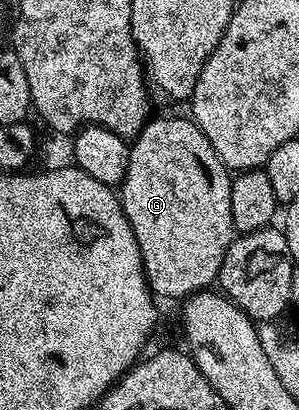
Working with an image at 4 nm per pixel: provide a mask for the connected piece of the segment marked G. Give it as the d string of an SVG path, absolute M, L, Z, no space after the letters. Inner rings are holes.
M150 117L137 137L132 139L125 178L119 185L121 213L127 216L131 232L135 232L145 278L158 299L184 300L200 290L210 289L218 281L223 256L235 237L231 216L232 183L231 172L222 164L215 148L211 148L211 140L203 136L192 117Z

